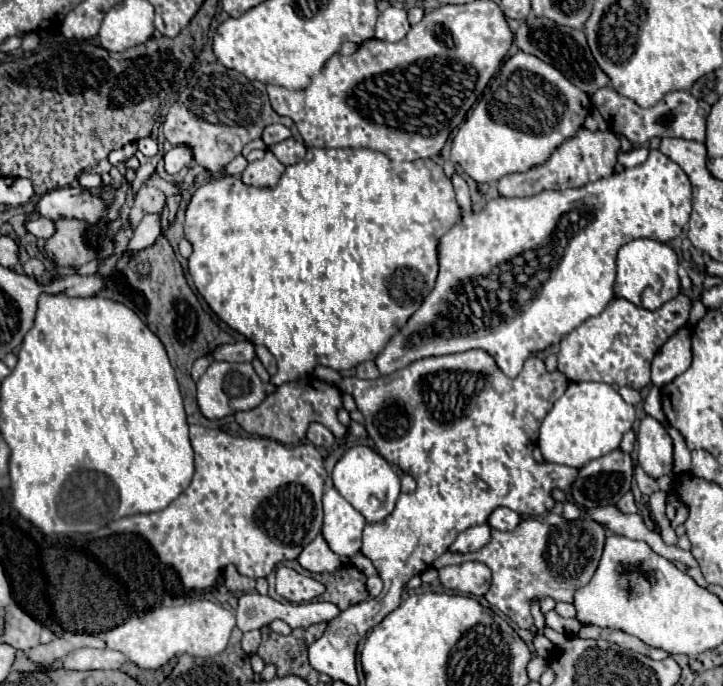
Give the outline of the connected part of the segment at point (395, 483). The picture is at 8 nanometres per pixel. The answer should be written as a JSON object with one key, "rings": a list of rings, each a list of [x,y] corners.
{"rings":[[[352,446],[336,462],[332,470],[332,480],[336,490],[366,518],[366,522],[380,522],[386,518],[396,504],[400,494],[400,478],[388,460],[368,446]]]}

